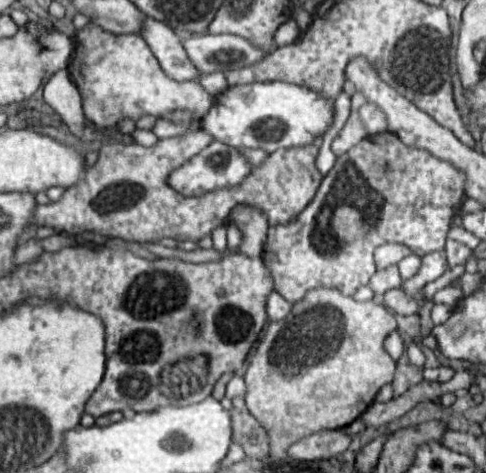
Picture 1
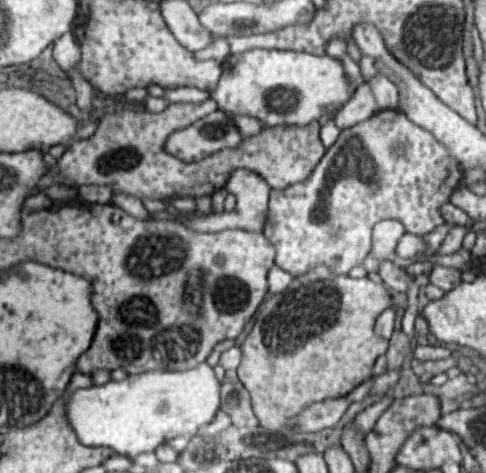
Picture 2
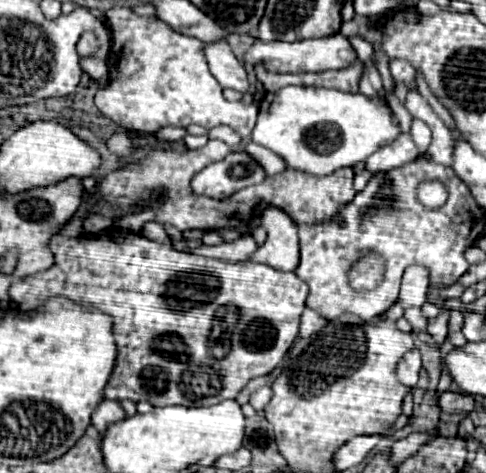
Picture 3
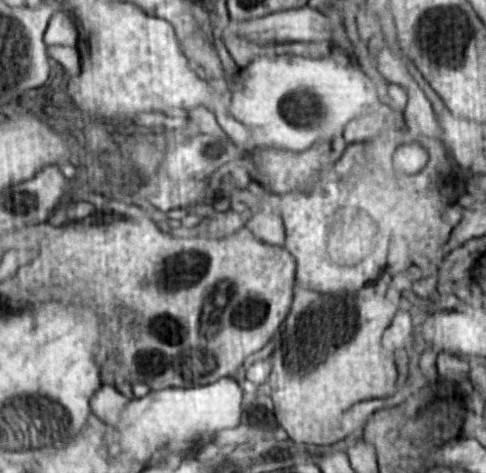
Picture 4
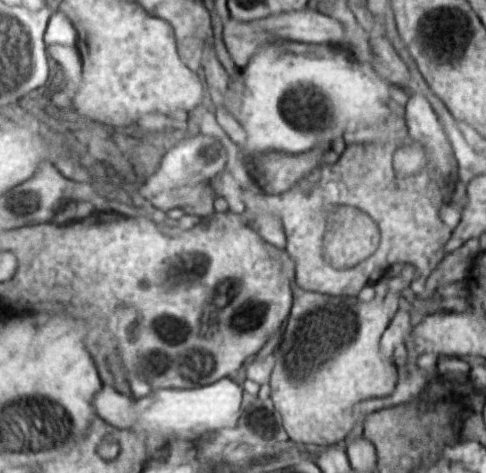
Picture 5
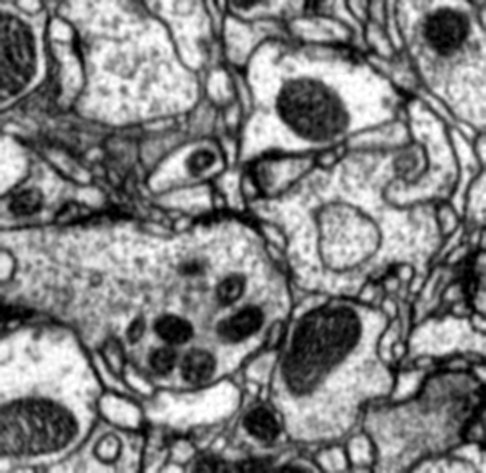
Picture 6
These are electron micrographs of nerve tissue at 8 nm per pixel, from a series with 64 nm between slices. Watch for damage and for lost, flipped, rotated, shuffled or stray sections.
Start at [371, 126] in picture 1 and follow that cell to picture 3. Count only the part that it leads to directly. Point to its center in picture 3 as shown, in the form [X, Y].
[420, 132]

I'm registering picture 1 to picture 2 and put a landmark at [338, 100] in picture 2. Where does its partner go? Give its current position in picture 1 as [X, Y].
[332, 127]

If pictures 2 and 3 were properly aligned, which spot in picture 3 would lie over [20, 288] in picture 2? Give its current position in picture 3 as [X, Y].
[49, 319]

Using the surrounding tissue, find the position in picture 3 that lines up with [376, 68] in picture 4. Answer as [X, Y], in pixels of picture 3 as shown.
[403, 103]

